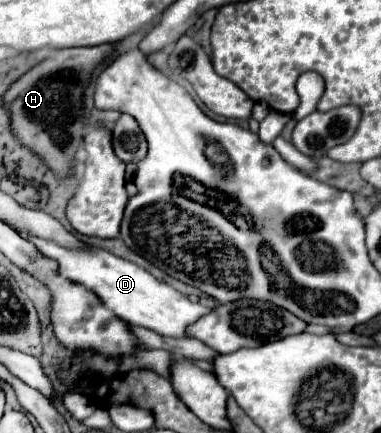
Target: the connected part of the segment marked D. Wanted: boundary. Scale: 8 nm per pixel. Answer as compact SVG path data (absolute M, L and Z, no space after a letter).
M19 232L19 236L23 236L27 242L33 242L33 246L37 248L37 252L41 256L55 260L61 276L95 292L97 298L105 306L109 306L109 310L115 312L115 316L119 316L121 320L125 320L129 324L137 324L137 326L155 330L163 336L181 338L181 336L185 336L185 328L189 324L193 324L197 318L201 318L201 314L209 312L205 306L191 302L187 296L177 292L169 284L157 280L153 274L149 274L141 266L137 266L129 260L123 260L107 250L101 250L95 246L61 248L61 244L57 244L55 240L41 240L39 236L33 236L31 232Z

